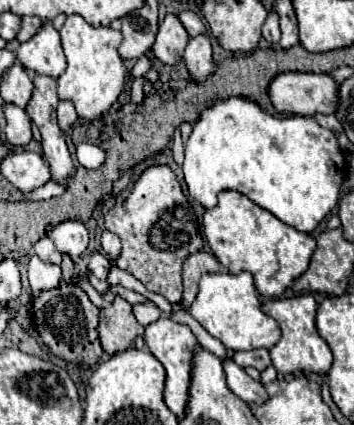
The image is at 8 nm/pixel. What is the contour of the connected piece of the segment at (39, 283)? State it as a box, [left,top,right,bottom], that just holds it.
[28,253,62,295]

